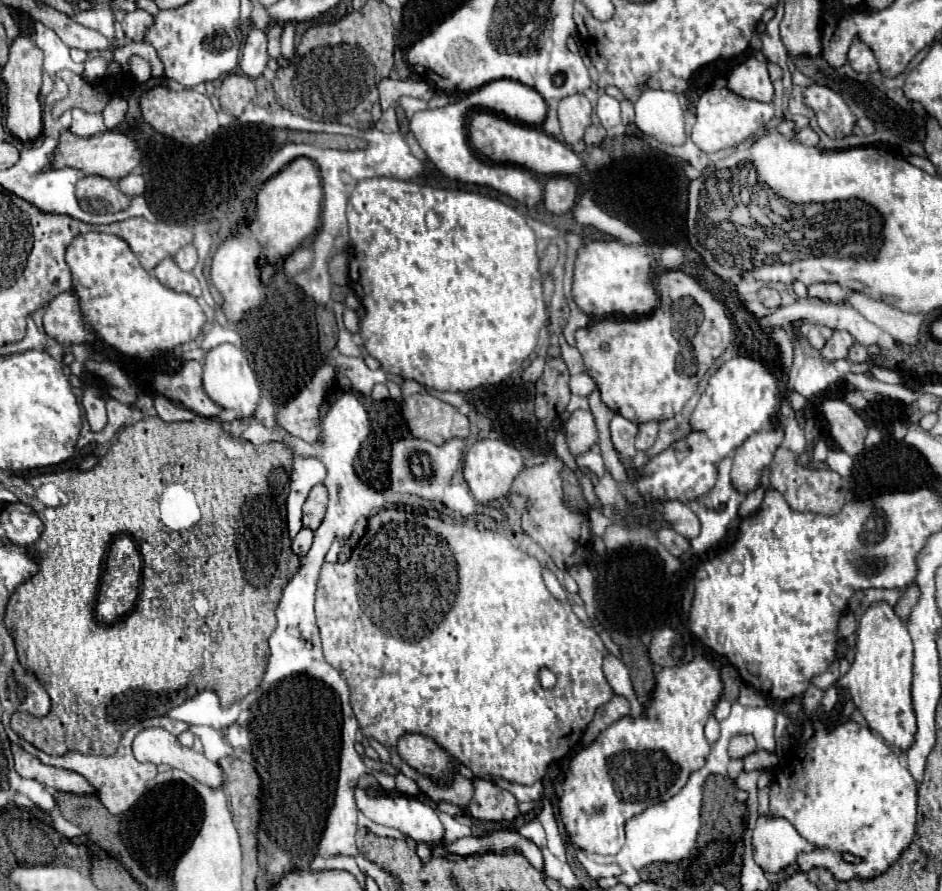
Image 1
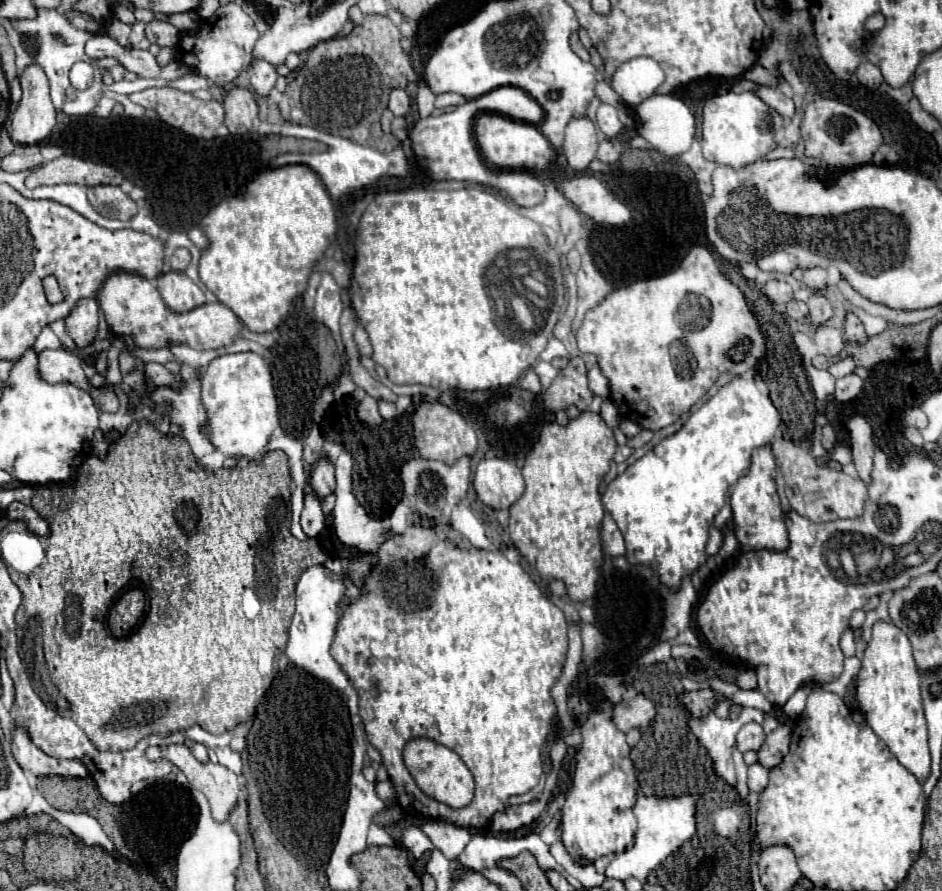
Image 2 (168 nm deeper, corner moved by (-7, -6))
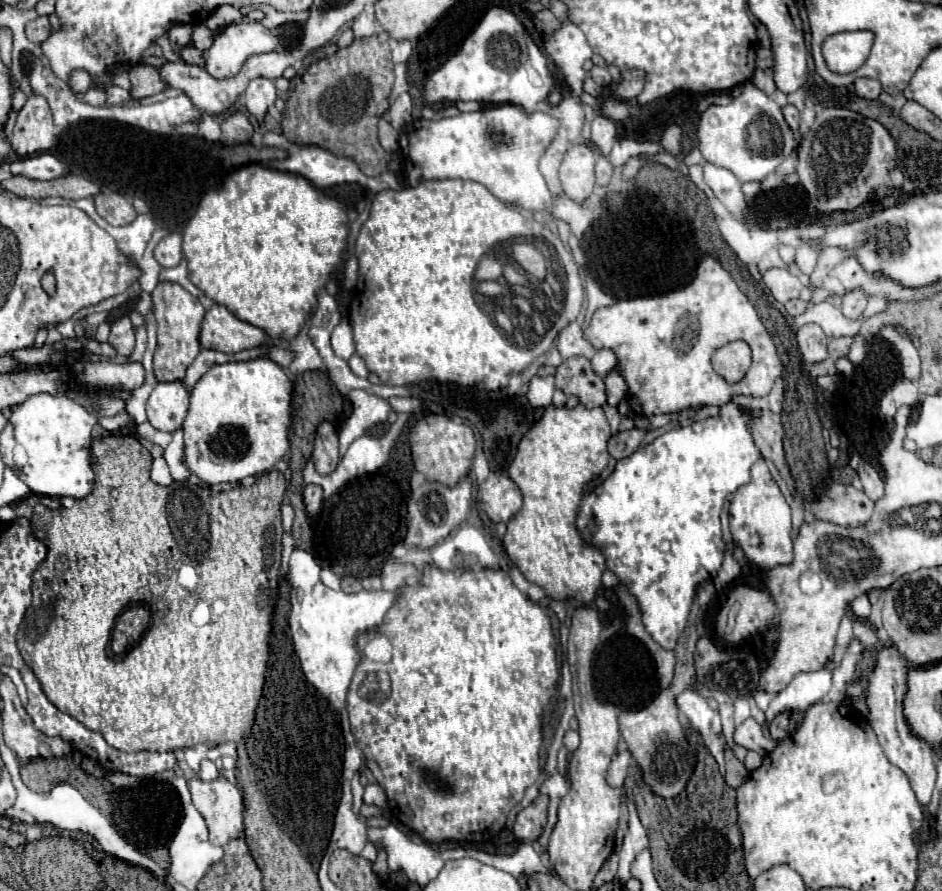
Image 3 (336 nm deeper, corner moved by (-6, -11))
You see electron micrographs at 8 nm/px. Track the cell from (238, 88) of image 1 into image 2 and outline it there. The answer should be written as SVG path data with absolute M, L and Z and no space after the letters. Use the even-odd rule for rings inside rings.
M234 86L226 92L224 110L230 134L244 134L252 128L252 122L258 116L258 102L250 90Z

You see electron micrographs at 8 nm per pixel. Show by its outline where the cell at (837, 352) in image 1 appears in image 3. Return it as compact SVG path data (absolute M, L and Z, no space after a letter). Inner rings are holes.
M803 325L797 329L797 345L805 363L817 363L827 357L827 335L817 325Z

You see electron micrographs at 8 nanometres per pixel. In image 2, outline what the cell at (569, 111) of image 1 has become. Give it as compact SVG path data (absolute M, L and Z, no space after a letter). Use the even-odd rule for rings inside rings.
M588 116L572 118L566 126L562 148L568 160L568 168L572 172L588 170L588 164L596 158L596 148L598 148L598 134L594 122Z

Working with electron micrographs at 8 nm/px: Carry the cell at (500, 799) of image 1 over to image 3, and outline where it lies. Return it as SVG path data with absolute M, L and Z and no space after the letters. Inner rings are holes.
M539 795L527 809L523 809L513 825L515 837L523 841L537 841L547 823L547 807L549 807L549 797Z

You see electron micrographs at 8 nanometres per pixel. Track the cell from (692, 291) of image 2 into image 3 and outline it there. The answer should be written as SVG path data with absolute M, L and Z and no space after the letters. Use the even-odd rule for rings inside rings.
M705 257L697 269L695 279L679 291L671 291L669 295L659 295L659 297L617 301L611 307L603 307L595 311L589 327L585 329L585 339L589 339L597 349L609 347L615 351L617 365L629 385L627 401L635 415L647 415L647 417L659 413L675 413L695 405L725 405L731 401L733 395L765 397L771 391L775 379L781 377L783 371L781 359L775 353L775 345L765 325L761 323L757 311L747 301L747 297L739 291L733 277L713 257ZM739 339L751 347L753 363L739 383L729 385L713 371L709 359L719 347Z

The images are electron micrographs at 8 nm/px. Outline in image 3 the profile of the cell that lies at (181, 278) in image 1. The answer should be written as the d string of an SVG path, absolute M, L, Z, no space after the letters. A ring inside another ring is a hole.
M159 283L151 297L153 297L153 313L157 319L157 349L153 355L153 373L157 381L183 379L187 367L201 351L199 333L205 308L197 297L193 297L177 283Z

